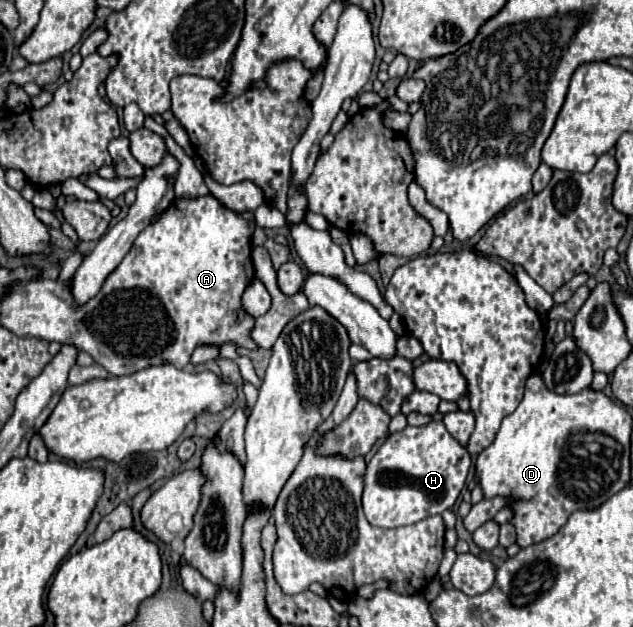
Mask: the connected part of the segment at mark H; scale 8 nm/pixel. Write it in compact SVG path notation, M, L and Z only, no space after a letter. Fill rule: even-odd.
M430 422L428 426L412 428L406 426L402 432L390 434L386 442L378 448L374 458L370 460L364 476L364 514L372 526L380 528L398 528L420 522L432 514L442 514L444 510L452 508L458 500L466 478L470 472L470 454L464 446L460 446L442 422Z

